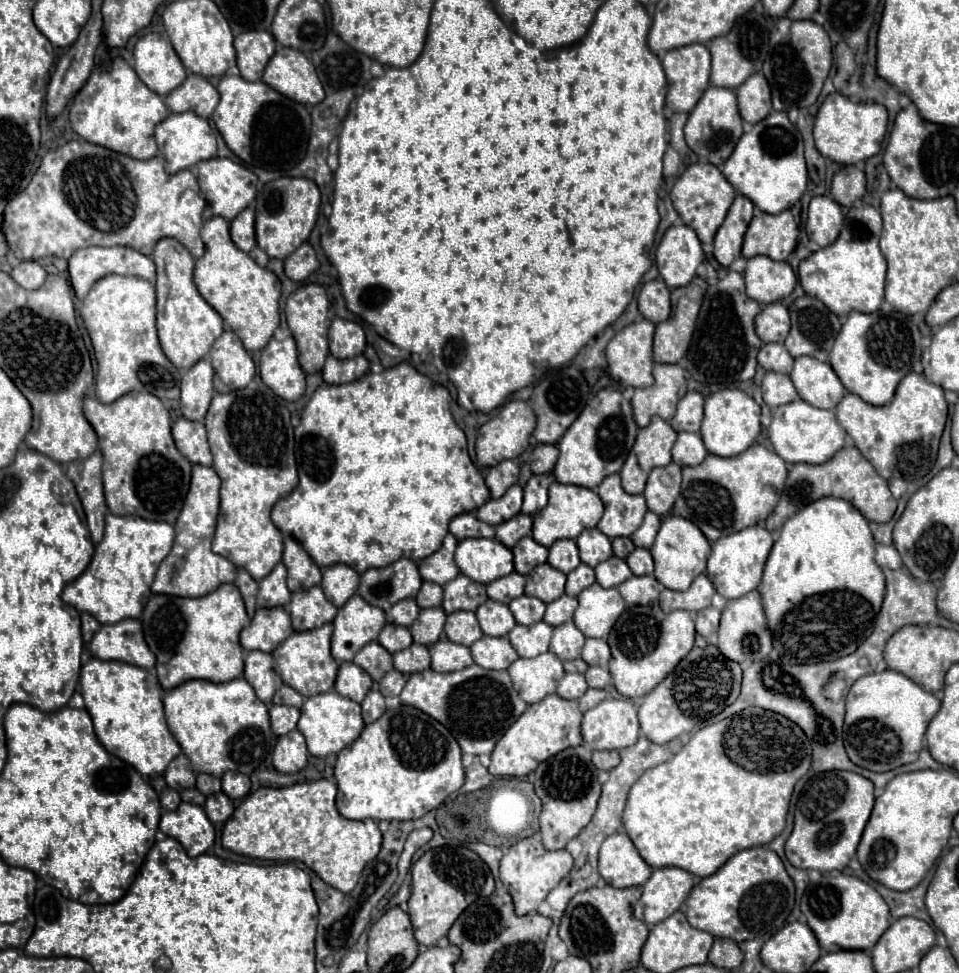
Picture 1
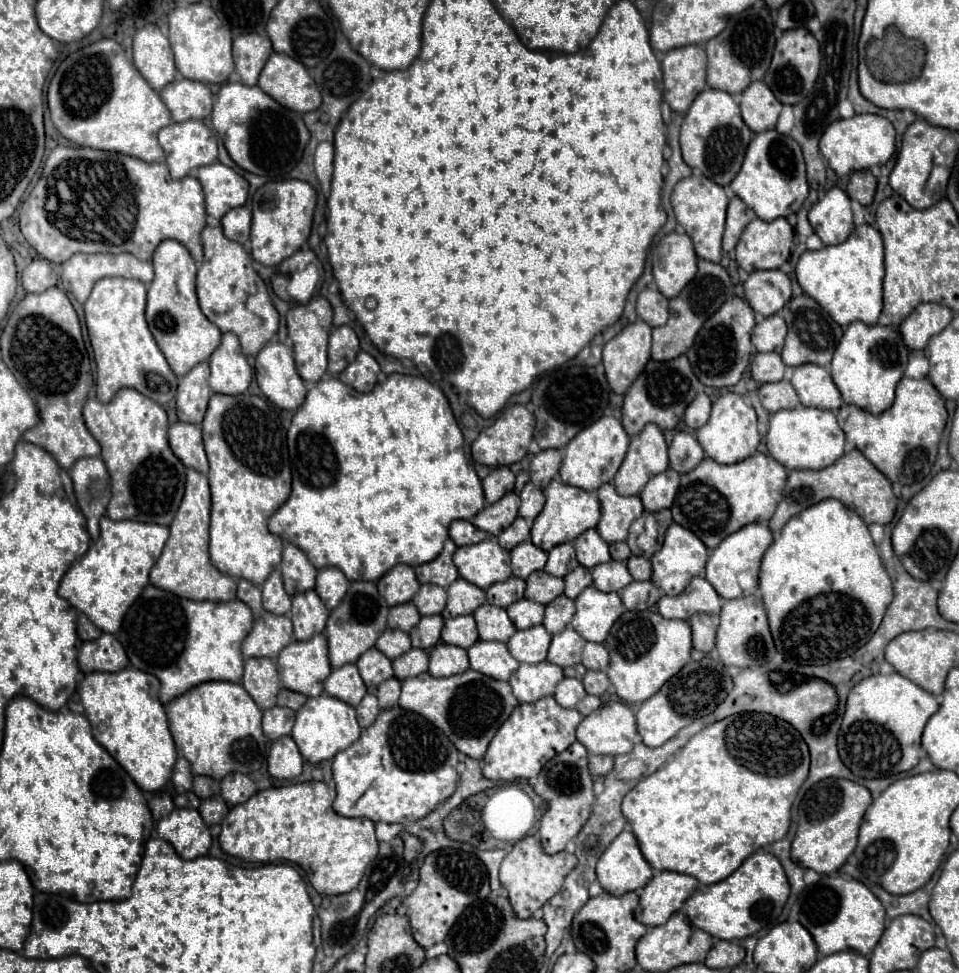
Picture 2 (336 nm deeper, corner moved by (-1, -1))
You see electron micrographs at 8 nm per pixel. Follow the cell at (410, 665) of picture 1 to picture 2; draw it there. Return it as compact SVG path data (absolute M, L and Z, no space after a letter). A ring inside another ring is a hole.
M411 649L409 653L393 659L393 669L397 679L407 679L407 677L417 677L425 673L429 667L429 657L423 649Z

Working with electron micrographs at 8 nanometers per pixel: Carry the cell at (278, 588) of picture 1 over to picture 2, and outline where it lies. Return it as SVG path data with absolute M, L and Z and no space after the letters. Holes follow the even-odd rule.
M275 569L263 583L263 609L275 615L285 615L291 609L291 597L283 589L279 569Z

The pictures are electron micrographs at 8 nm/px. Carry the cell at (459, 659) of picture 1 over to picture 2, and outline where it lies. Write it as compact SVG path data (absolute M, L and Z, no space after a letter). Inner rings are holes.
M437 643L431 651L431 661L429 661L429 673L435 677L447 677L447 675L457 675L469 669L469 659L467 651L463 647L447 645L447 643Z

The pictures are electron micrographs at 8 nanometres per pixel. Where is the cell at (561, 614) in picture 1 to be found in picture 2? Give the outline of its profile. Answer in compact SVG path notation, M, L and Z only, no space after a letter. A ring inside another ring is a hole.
M559 595L555 601L545 605L543 625L547 627L549 633L555 635L555 633L563 631L571 623L573 615L575 615L575 601L565 597L565 595Z

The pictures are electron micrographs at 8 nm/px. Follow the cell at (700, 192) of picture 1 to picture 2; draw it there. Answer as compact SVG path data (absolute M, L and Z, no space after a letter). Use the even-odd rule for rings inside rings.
M691 175L681 179L671 195L671 205L675 211L675 217L679 225L687 231L687 235L693 235L695 251L701 259L719 263L721 261L721 237L725 229L725 213L727 213L727 193L725 187L717 185L715 181L707 179L705 175Z

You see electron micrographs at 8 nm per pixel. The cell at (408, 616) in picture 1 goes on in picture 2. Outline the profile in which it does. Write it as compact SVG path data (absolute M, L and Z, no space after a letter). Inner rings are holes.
M413 603L395 605L389 611L389 627L391 629L401 629L405 633L409 633L419 623L419 619L421 619L421 615L419 615L419 611Z

